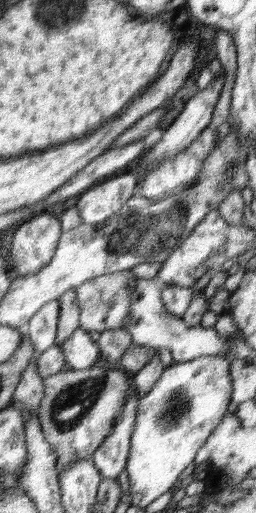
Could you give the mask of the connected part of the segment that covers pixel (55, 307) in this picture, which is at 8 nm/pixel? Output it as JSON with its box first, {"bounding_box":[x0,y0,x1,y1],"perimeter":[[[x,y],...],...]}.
{"bounding_box":[26,299,63,353],"perimeter":[[[60,299],[48,302],[28,323],[26,328],[28,335],[41,353],[45,353],[57,345],[62,312],[63,303],[60,302]]]}

